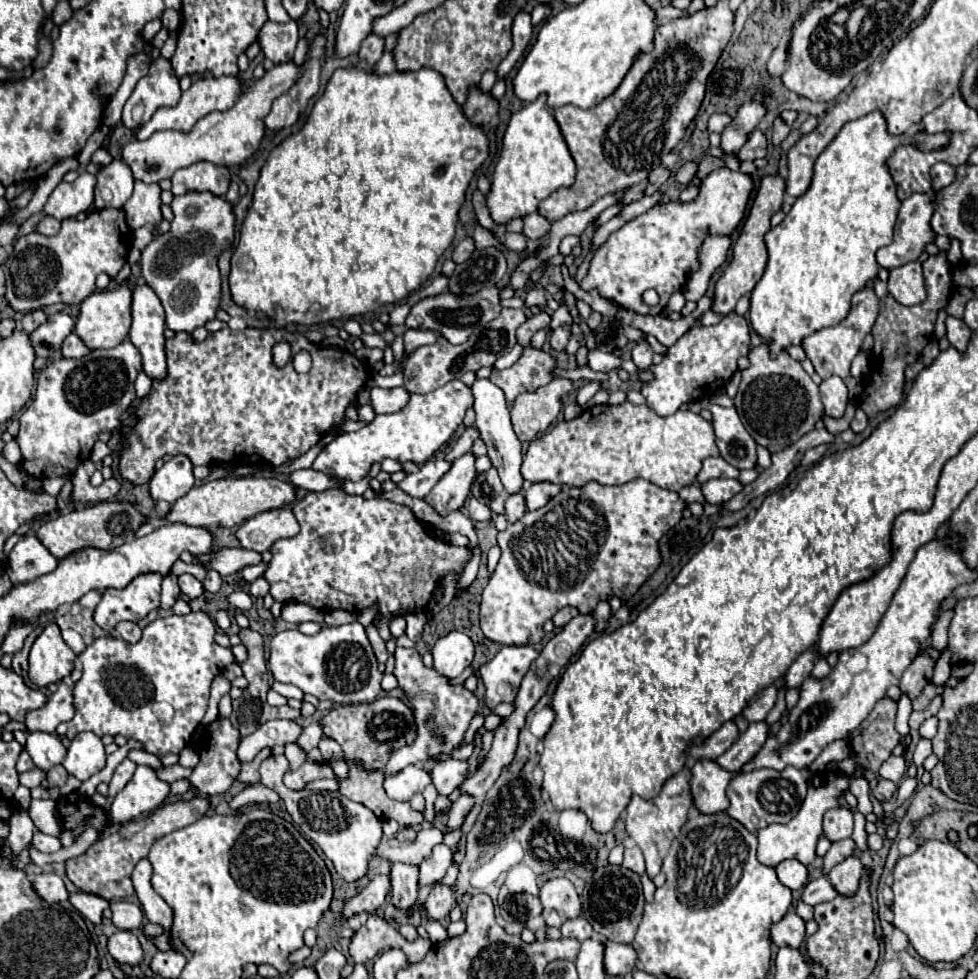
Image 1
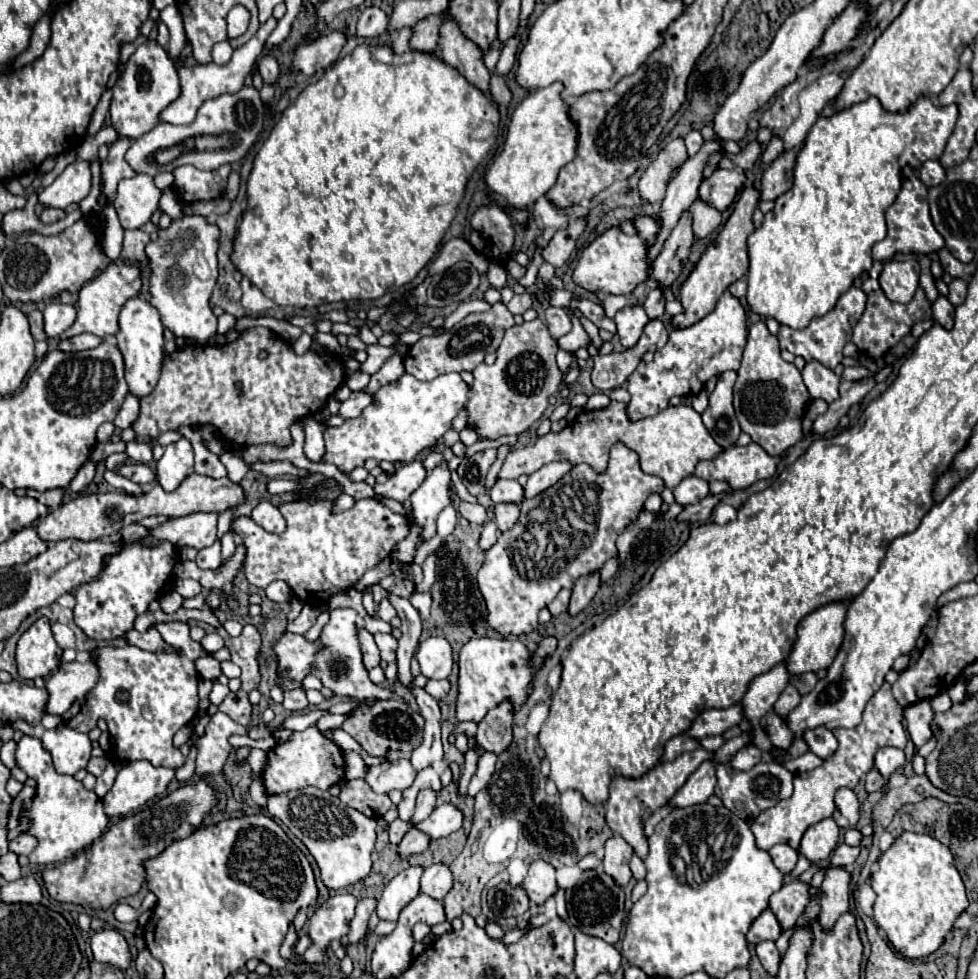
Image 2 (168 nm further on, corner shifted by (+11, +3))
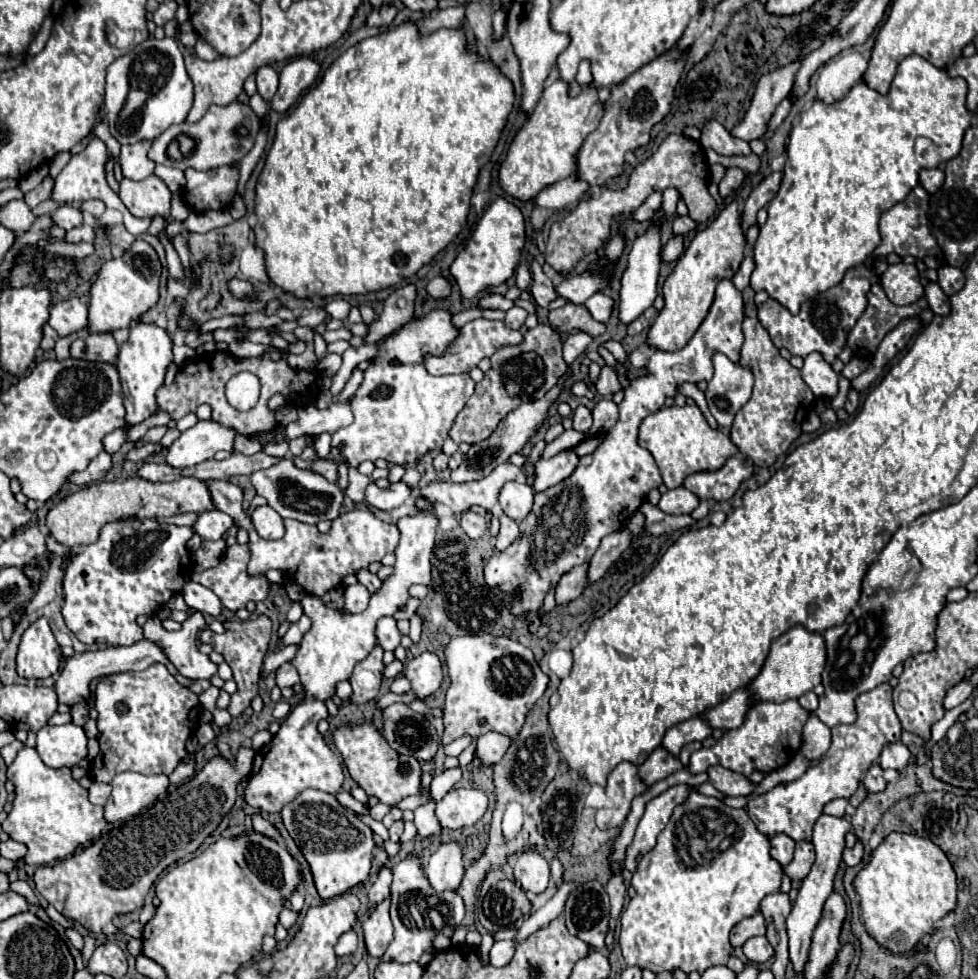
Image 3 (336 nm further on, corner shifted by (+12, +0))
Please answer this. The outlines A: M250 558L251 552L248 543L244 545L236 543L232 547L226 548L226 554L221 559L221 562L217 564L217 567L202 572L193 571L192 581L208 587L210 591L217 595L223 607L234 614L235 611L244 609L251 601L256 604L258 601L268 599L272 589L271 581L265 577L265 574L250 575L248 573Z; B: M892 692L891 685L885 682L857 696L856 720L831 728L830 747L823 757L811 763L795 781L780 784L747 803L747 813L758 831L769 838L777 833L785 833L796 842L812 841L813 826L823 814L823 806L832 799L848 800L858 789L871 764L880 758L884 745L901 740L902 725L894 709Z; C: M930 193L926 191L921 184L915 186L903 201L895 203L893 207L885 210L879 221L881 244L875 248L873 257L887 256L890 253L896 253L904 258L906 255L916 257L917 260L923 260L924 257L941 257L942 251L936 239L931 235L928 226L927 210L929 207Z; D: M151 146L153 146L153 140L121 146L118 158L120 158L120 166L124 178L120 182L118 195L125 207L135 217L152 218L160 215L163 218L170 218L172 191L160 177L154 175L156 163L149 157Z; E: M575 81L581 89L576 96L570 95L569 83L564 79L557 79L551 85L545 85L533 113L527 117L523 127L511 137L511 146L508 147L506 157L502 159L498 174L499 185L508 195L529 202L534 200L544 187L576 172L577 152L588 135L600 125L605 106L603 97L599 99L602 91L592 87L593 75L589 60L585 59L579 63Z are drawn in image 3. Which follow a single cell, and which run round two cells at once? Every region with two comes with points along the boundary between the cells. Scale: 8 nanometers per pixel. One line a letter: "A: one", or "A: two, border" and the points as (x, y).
A: one
B: one
C: one
D: two, border (153, 174), (138, 180), (124, 178)
E: one

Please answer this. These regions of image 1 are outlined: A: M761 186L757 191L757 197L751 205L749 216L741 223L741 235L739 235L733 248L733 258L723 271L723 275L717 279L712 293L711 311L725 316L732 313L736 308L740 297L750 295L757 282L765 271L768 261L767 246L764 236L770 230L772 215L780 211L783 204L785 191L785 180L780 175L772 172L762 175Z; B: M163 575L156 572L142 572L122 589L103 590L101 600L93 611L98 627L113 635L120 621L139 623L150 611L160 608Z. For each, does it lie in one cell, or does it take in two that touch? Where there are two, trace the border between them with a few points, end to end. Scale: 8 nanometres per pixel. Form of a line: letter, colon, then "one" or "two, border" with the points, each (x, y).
A: one
B: one

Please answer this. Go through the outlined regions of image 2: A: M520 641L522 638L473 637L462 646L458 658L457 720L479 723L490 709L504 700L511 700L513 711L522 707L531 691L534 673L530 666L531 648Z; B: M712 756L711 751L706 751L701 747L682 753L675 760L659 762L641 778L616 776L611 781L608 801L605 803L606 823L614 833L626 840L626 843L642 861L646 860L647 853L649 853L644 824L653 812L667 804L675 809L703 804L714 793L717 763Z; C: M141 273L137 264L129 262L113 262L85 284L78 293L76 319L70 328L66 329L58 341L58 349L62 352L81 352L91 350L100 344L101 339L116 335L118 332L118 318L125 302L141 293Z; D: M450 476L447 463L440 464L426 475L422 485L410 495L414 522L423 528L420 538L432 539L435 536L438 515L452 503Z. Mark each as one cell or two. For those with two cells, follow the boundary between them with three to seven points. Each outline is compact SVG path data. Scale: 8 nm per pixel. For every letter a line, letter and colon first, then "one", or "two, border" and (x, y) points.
A: one
B: two, border (711, 757), (708, 757), (687, 778), (668, 800), (668, 803)
C: two, border (60, 338), (86, 332), (93, 333), (100, 339)
D: one

